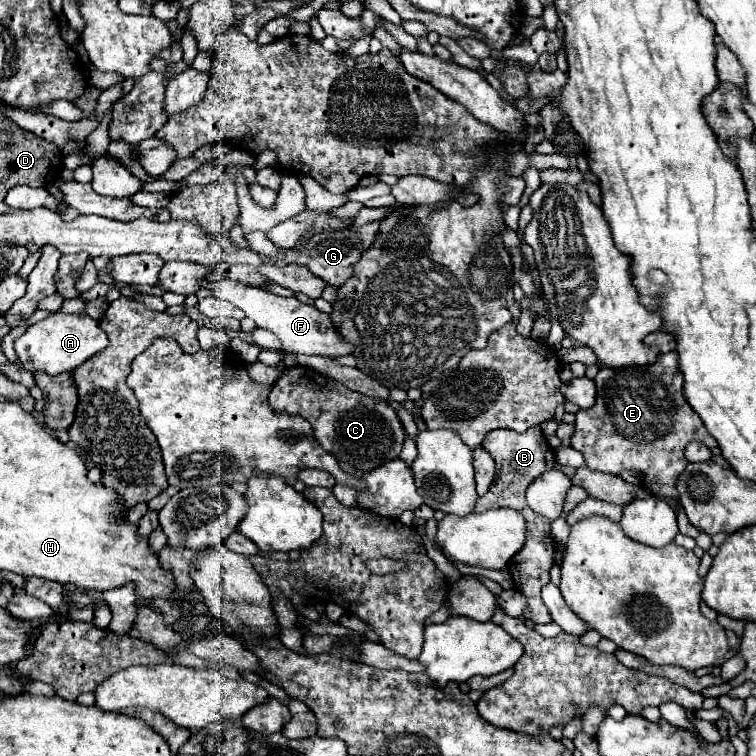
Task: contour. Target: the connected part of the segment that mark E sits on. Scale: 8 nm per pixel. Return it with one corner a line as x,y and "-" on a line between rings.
672,350
668,354
662,354
654,364
642,366
642,368
620,368
612,370
602,366
600,372
594,378
596,382
596,404
590,410
578,410
576,422
574,422
574,434
572,434
572,448
584,454
586,466
590,470
600,470
608,474
620,474
626,468
638,470
644,480
642,486
656,498
662,500
676,500
678,502
678,490
676,480
686,468
684,448
688,442
708,442
710,448
716,446
716,440
706,432
704,422
700,416
690,408
690,404
684,398
682,392
682,372
678,368
678,352

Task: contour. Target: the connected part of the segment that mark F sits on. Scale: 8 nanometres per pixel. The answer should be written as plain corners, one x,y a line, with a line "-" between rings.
202,280
202,288
206,288
206,286
214,292
216,298
228,300
230,304
244,310
244,314
248,318
252,318
258,328
266,328
266,330
274,332
280,338
286,354
314,354
314,356
338,358
338,356
346,356
346,354
354,352
354,344
342,340
342,336
334,328
330,316
316,310
314,306
302,304
296,298
284,298
284,296
254,288
254,286
238,284
232,280
218,280
218,282

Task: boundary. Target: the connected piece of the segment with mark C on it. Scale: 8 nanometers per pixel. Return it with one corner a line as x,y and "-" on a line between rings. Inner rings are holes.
292,366
282,372
270,392
272,408
288,414
298,414
312,424
320,446
338,462
350,462
358,472
370,472
384,462
400,456
404,442
404,426
386,400
370,398
348,390
336,380
326,380
308,366

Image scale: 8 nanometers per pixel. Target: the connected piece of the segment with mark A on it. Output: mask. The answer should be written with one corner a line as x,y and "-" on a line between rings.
48,314
44,320
32,324
20,338
14,340
14,350
18,354
20,364
30,370
42,370
50,376
58,376
62,372
74,372
82,362
102,352
108,344
106,334
100,330
98,322
88,314

